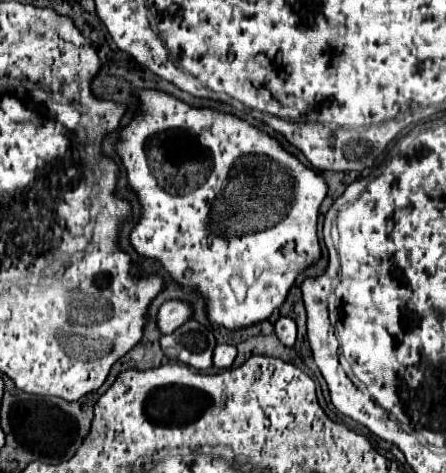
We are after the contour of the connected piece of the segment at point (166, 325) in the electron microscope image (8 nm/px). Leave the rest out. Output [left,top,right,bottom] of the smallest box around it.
[159,300,193,334]

